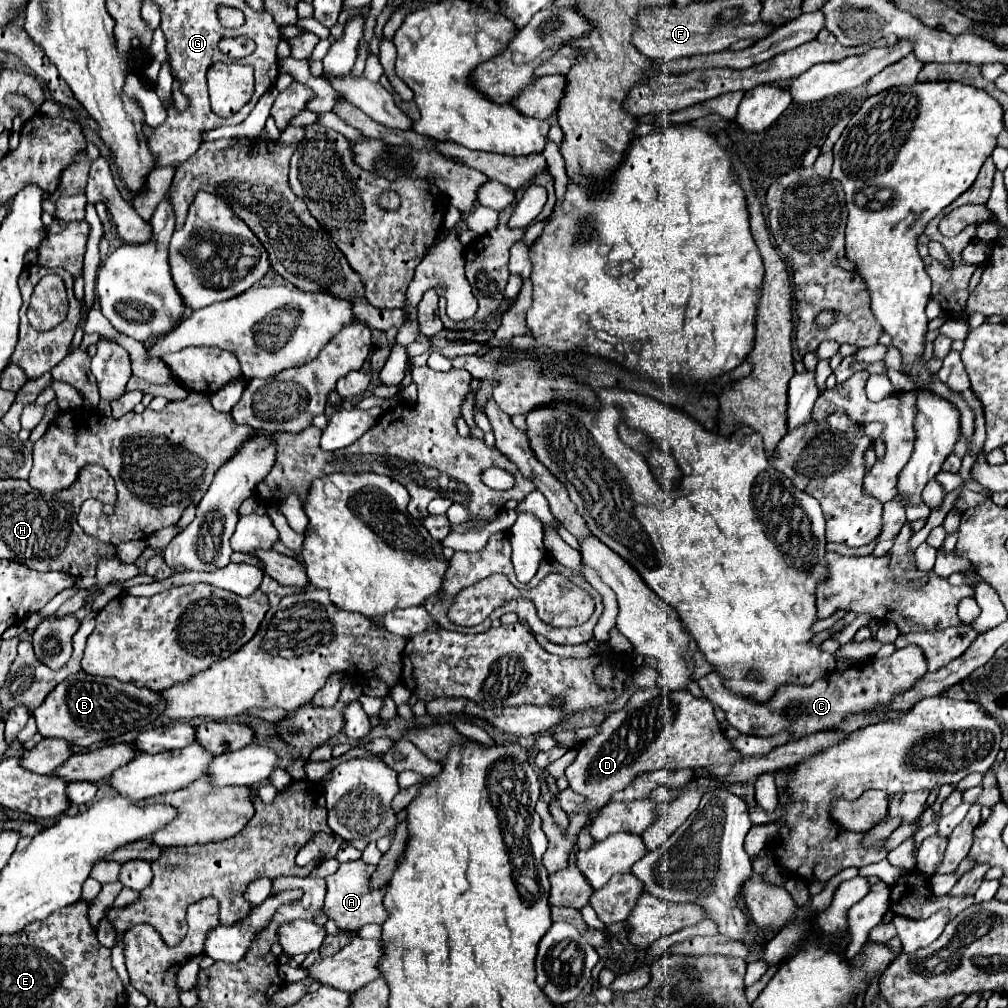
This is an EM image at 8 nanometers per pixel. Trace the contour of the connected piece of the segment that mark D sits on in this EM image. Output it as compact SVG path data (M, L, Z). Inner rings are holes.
M644 688L638 690L628 704L614 712L600 724L600 734L586 740L578 748L576 760L566 768L568 784L574 792L586 798L582 808L576 814L568 814L568 828L560 828L552 818L549 803L539 800L535 806L536 812L542 820L542 830L548 836L548 850L542 858L548 874L564 870L568 866L570 850L576 846L578 834L588 824L590 814L602 808L610 796L636 774L660 768L696 768L706 766L712 762L736 762L740 760L740 752L734 750L730 740L722 734L720 724L714 716L714 706L708 700L698 700L690 692L684 694L664 694L660 688Z

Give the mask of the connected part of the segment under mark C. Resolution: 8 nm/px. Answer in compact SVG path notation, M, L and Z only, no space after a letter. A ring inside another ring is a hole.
M906 646L904 650L896 650L890 658L882 658L862 666L856 664L842 676L834 672L828 678L822 678L820 682L814 682L812 686L784 686L784 690L780 690L780 694L776 694L776 698L772 698L772 702L766 704L756 704L752 700L738 698L736 694L724 688L720 676L716 676L714 672L702 676L698 684L706 694L706 698L724 710L728 724L734 726L738 732L770 738L776 736L780 730L790 728L792 738L798 740L802 736L828 730L840 724L850 714L868 710L876 704L888 704L894 694L908 690L924 674L926 674L924 654L920 654L920 648L916 646Z

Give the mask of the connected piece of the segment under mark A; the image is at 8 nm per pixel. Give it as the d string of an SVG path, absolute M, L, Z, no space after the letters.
M354 860L354 862L346 862L340 864L340 868L326 878L328 882L328 892L326 892L326 902L324 902L324 912L328 914L328 918L336 920L340 930L360 930L366 922L384 922L384 918L388 914L384 914L384 906L382 906L382 898L384 898L384 890L370 890L368 886L368 878L372 874L374 866L366 864L364 860Z

